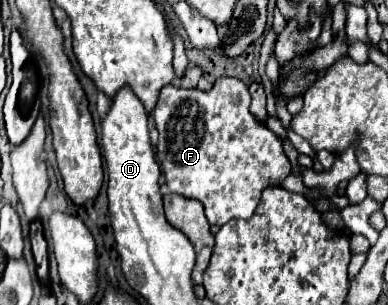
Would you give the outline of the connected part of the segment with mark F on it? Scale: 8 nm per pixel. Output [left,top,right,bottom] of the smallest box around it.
[153,78,291,226]

